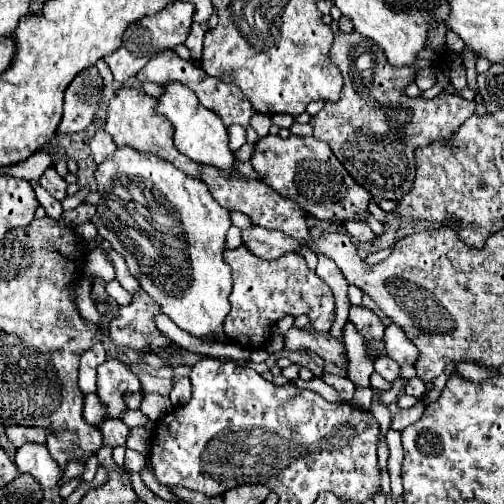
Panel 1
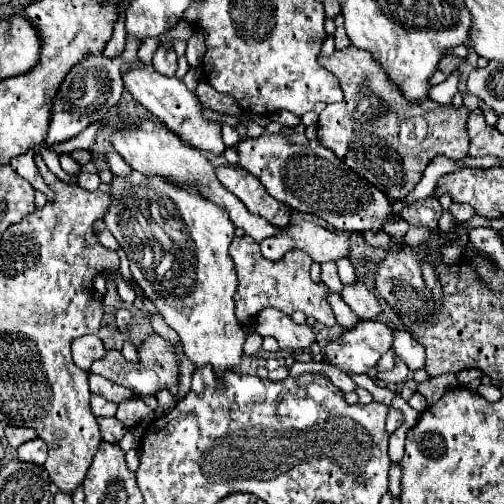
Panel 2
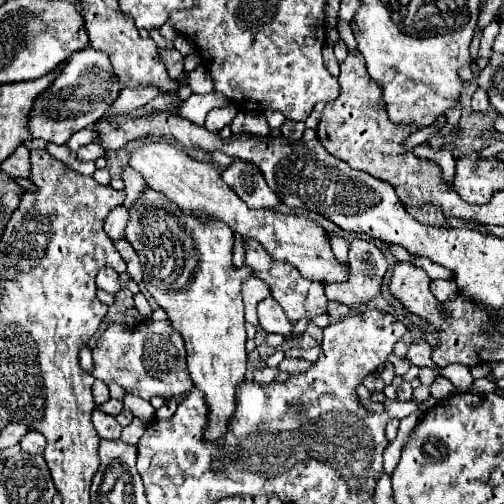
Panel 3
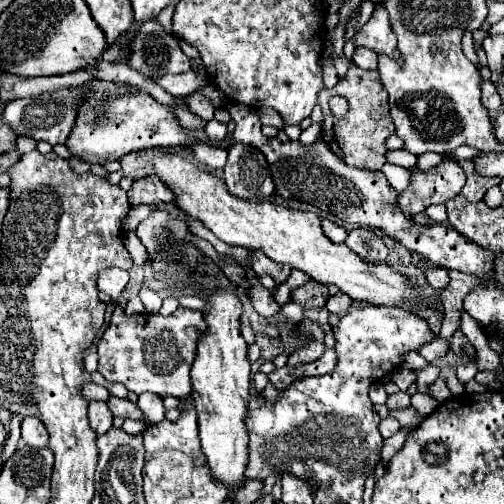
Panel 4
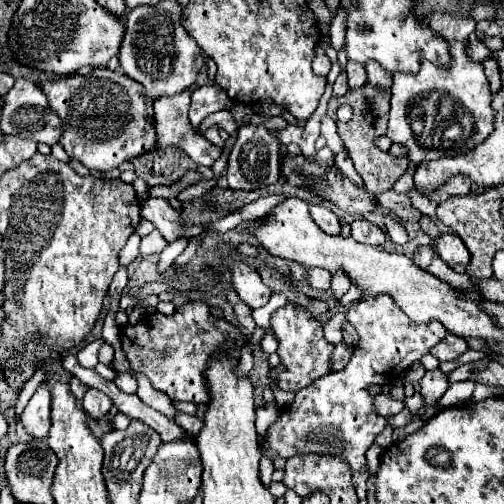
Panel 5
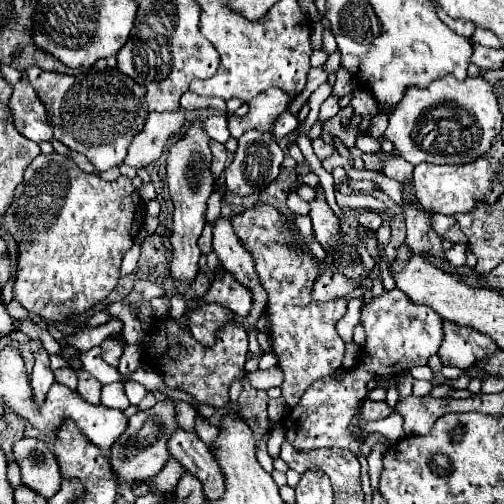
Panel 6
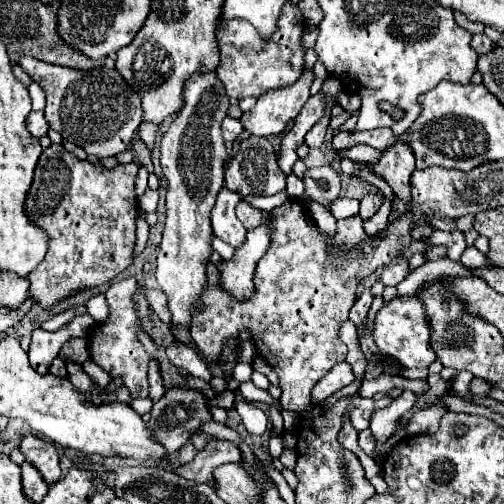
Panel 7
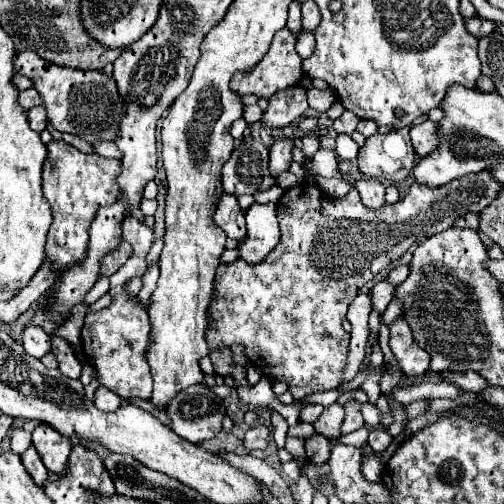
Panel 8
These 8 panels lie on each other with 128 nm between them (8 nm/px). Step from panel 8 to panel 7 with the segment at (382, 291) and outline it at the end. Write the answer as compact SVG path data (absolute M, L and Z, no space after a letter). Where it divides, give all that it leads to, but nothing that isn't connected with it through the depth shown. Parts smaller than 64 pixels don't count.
M408 260L394 262L388 268L384 268L382 282L384 282L384 286L396 286L398 282L402 282L406 278L406 274L408 274Z

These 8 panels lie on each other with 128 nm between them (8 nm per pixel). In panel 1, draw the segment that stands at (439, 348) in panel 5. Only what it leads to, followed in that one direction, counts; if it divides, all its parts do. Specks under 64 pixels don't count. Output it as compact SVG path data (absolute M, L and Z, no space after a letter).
M390 324L386 328L384 342L386 342L386 354L388 354L388 358L392 358L394 362L398 362L400 366L402 364L414 366L416 360L420 358L420 350L416 348L416 344L412 344L406 338L406 334L402 332L402 328L396 326L396 324Z

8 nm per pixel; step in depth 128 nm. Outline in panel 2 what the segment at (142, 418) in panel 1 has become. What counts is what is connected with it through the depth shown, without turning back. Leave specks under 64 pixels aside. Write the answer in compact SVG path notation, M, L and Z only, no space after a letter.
M136 396L132 399L122 400L118 405L115 416L127 428L132 428L148 414L150 414L150 408L144 404L144 400L140 396Z

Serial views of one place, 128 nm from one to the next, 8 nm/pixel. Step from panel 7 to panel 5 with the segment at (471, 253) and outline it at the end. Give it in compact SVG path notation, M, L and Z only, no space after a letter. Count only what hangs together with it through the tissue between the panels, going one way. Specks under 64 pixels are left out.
M444 234L436 242L434 250L440 254L440 258L446 264L468 264L470 262L470 252L464 246L464 242L460 240L460 236L456 236L456 234Z

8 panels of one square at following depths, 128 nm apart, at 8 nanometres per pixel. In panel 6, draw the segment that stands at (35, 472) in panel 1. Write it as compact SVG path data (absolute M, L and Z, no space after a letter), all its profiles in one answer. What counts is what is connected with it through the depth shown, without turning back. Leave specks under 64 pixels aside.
M40 348L34 356L34 368L32 368L32 390L34 390L38 404L44 400L44 396L52 384L54 384L54 374L50 370L48 352L46 352L46 348Z

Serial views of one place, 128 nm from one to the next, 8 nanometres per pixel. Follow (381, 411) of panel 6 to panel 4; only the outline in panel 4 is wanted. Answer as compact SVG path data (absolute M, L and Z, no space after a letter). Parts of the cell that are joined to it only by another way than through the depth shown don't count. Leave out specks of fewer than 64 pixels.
M398 392L398 394L392 394L388 396L386 400L386 408L388 410L400 410L400 408L406 408L410 406L410 396L406 392Z

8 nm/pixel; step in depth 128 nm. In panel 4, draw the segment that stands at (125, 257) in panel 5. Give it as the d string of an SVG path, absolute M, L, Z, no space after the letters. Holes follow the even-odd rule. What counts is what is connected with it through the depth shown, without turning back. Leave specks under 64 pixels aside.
M104 270L98 275L97 286L99 291L107 293L113 301L122 294L129 282L129 273L123 270ZM120 306L114 308L108 330L98 342L98 372L110 382L122 382L130 392L154 392L158 396L176 396L186 400L192 392L190 368L196 358L196 344L206 330L204 314L178 308L170 316L126 316Z

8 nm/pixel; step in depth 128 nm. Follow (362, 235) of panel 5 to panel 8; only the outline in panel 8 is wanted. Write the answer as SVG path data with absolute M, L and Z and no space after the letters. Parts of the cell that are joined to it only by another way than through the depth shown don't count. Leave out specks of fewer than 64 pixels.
M364 178L364 180L358 180L354 188L360 192L362 202L368 208L380 208L384 204L384 184L380 180Z

